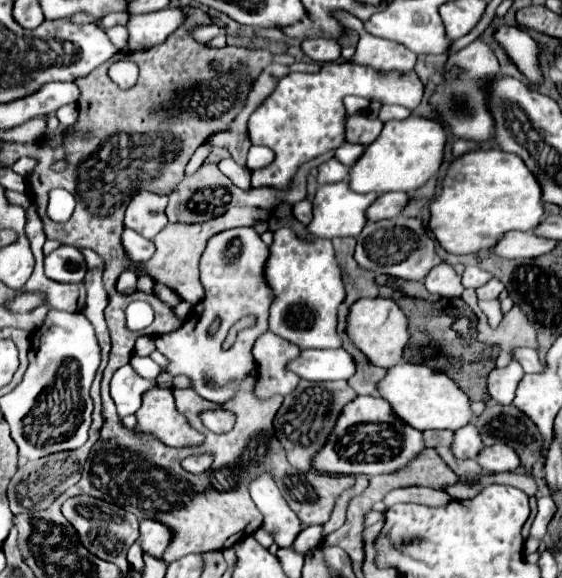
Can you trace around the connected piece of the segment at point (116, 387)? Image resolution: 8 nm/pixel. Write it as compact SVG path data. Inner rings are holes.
M123 365L111 379L111 397L117 405L117 413L121 417L135 413L141 407L143 393L151 389L172 388L173 377L162 372L156 379L139 377L131 365Z

